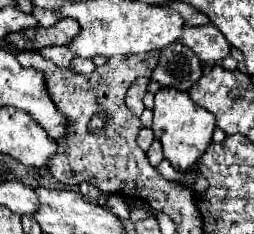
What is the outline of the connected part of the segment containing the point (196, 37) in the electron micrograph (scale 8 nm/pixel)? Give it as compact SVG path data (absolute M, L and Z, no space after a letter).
M214 24L186 26L180 42L192 48L202 62L222 62L230 56L230 44Z

